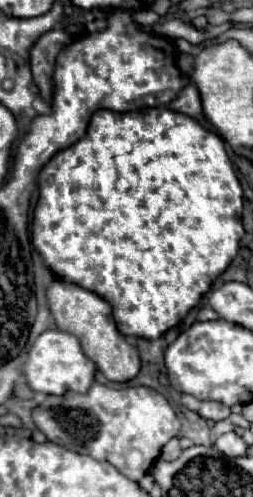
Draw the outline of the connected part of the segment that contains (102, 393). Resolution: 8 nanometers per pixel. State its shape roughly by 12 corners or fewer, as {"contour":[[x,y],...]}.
{"contour":[[148,387],[48,395],[32,421],[140,481],[180,431]]}

